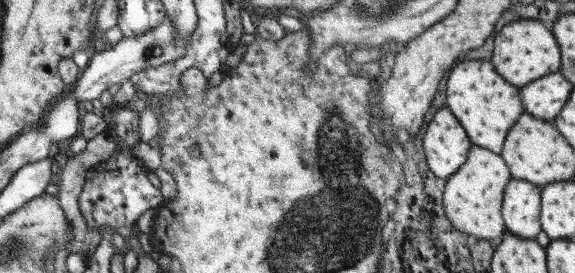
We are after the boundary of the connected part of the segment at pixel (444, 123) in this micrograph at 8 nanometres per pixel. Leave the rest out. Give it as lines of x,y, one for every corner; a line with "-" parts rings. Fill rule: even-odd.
447,106
434,113
422,141
430,171
443,180
464,165
472,146
464,127

